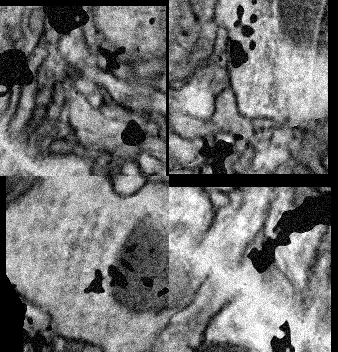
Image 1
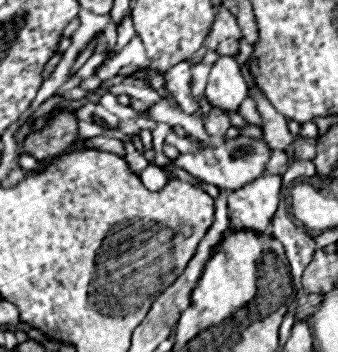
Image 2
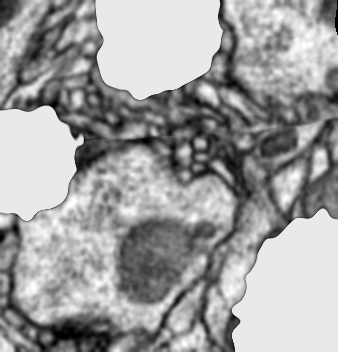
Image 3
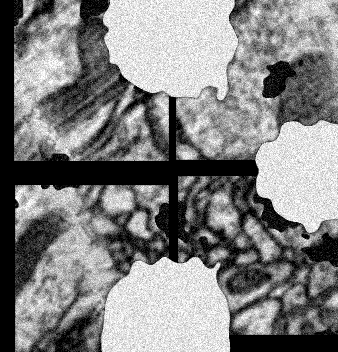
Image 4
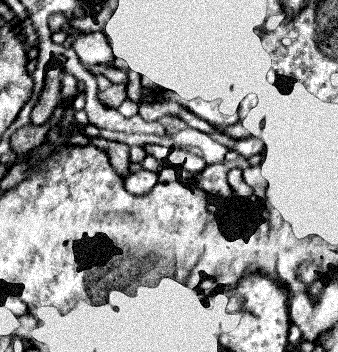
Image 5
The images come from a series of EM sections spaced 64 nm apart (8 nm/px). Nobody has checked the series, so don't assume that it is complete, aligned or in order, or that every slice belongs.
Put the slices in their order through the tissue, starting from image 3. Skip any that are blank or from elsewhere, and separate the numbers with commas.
3, 4, 2, 1, 5

